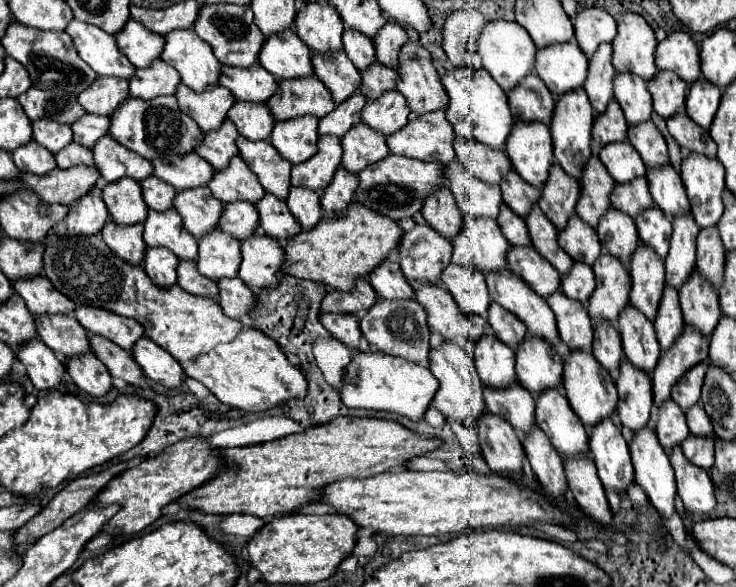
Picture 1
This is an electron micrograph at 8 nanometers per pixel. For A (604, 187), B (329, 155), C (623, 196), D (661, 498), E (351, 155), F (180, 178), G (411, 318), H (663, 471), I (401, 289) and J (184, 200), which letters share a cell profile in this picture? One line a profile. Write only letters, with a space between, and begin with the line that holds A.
A
B
C
D H
E
F
G
I
J

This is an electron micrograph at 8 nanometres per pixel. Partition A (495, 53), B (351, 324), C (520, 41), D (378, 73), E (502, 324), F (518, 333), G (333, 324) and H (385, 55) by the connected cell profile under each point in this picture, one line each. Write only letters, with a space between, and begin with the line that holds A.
A C
B G
D
E F
H

